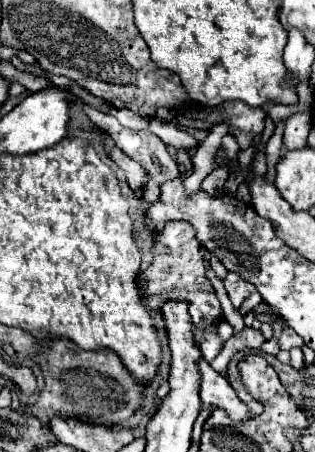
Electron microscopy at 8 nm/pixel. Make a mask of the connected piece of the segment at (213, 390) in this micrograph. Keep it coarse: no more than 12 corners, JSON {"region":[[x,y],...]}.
{"region":[[200,362],[202,402],[234,424],[252,418],[230,382]]}

